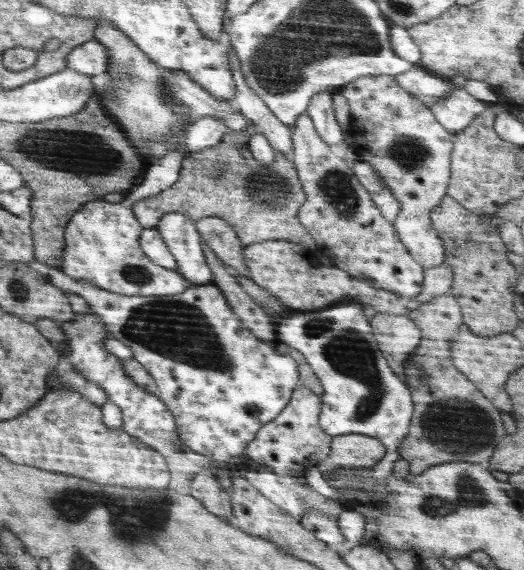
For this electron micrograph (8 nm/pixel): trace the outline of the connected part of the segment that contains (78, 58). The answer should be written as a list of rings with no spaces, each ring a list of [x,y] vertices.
[[[89,40],[69,53],[66,68],[93,76],[106,72],[107,66],[108,49],[97,40]]]

